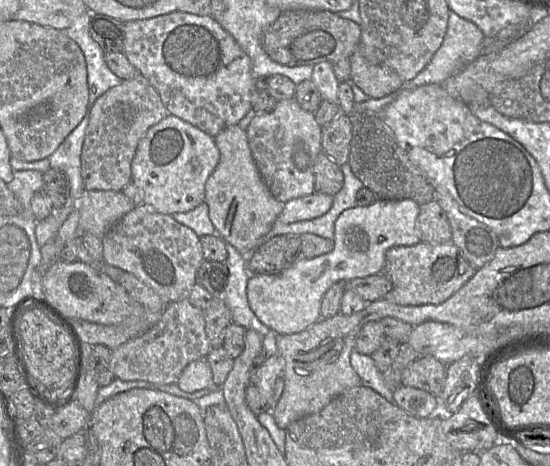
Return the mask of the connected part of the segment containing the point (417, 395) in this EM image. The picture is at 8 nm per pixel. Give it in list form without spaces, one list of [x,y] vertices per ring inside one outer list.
[[[399,386],[393,391],[396,404],[408,414],[427,418],[439,410],[439,400],[433,394],[414,387]]]

